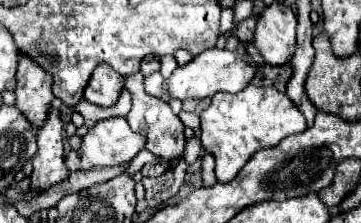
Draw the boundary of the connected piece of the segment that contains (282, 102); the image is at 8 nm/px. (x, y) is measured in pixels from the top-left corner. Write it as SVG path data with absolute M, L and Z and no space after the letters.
M246 86L238 94L218 92L212 98L212 104L200 114L202 120L202 148L204 152L212 152L216 166L216 180L230 182L240 168L248 162L248 158L260 148L276 146L284 136L304 132L306 120L302 112L294 106L294 102L276 88L270 86Z

